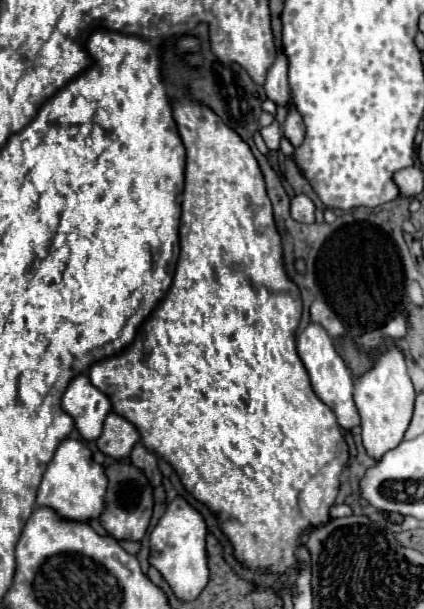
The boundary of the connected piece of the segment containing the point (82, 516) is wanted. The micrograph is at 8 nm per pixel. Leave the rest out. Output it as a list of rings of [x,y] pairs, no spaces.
[[[65,439],[53,459],[47,465],[43,481],[37,491],[37,505],[51,507],[59,517],[67,521],[89,521],[101,515],[105,509],[105,469],[93,461],[91,451],[77,439]]]

